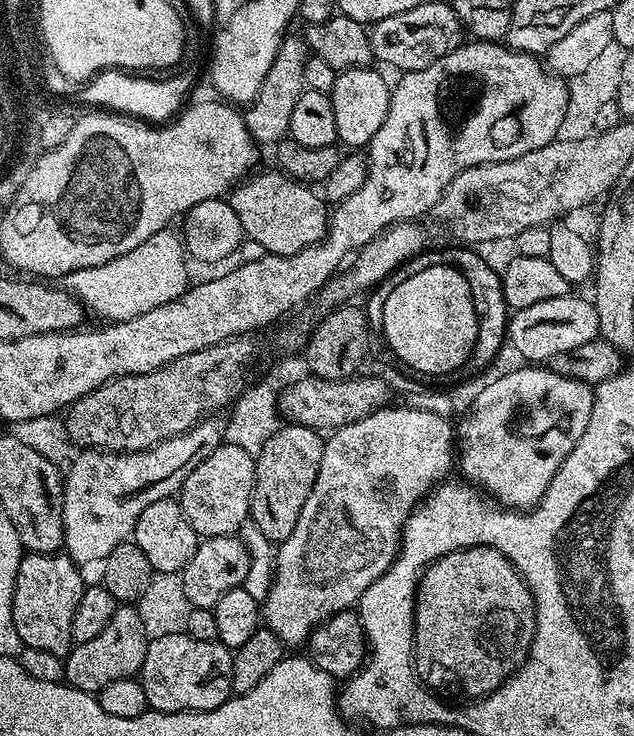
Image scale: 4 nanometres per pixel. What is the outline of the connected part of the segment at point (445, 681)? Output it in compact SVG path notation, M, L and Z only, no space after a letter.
M462 548L453 550L450 554L438 558L433 564L428 565L420 575L420 584L416 588L414 626L416 627L414 663L420 683L440 694L449 692L452 696L468 694L470 698L479 698L481 696L488 696L498 686L505 684L524 665L524 660L528 656L528 651L534 638L534 630L536 629L536 603L532 597L532 592L528 589L527 582L520 576L520 571L498 550L493 548Z

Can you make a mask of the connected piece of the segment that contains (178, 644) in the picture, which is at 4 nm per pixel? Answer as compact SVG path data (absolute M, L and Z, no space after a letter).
M187 631L149 639L138 679L154 712L209 712L233 695L232 652L211 640L202 642Z

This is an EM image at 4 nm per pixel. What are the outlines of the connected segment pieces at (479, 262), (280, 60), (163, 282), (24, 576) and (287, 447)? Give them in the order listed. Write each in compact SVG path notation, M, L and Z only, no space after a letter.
M452 246L445 252L431 252L425 250L419 256L413 256L410 264L413 269L429 268L435 264L451 264L466 278L470 286L470 298L474 298L474 310L478 318L478 338L474 350L470 354L468 363L464 365L463 375L472 376L475 372L480 372L496 355L500 352L500 347L505 347L506 337L508 335L508 322L510 319L510 309L506 302L506 294L502 294L502 282L500 281L500 272L492 269L482 257L479 251L473 250L468 246Z
M285 35L282 46L274 58L274 66L270 66L270 74L262 82L262 90L252 99L251 104L243 109L242 115L250 130L252 139L257 145L275 145L277 140L288 136L290 114L294 114L294 102L306 89L304 87L304 71L308 65L309 50L299 35Z
M165 230L146 238L142 246L134 246L126 254L106 262L102 266L90 266L63 277L63 287L67 288L85 309L97 312L107 321L133 320L135 316L146 314L146 310L154 310L154 306L162 306L182 291L180 283L184 280L184 260L186 249L181 237Z
M32 553L17 563L18 578L14 586L14 630L22 638L25 648L50 650L50 654L67 657L74 647L74 610L82 602L86 581L81 565L73 562L67 554Z
M291 422L280 426L256 456L256 481L252 495L252 514L255 523L268 540L279 542L290 538L290 530L302 514L310 490L314 490L314 478L318 478L318 466L322 466L325 437L315 428L307 428Z

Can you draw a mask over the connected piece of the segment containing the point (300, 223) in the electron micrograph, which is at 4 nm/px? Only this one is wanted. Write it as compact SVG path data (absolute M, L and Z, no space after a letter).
M279 170L273 172L260 172L249 175L239 186L231 189L227 197L228 205L238 214L238 222L242 226L245 237L256 244L261 244L265 253L274 256L289 256L298 254L298 250L306 250L324 239L328 233L330 208L322 199L319 191L313 190L309 185L299 183L290 176L285 176Z

